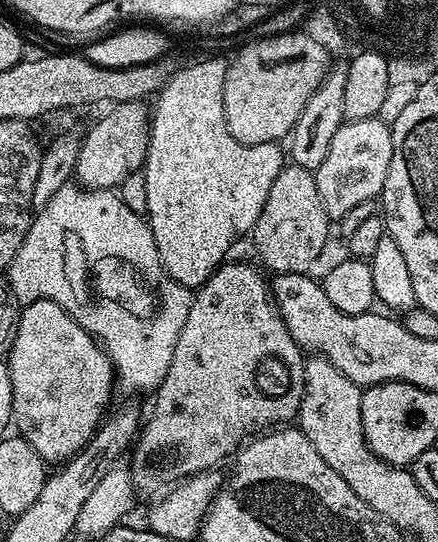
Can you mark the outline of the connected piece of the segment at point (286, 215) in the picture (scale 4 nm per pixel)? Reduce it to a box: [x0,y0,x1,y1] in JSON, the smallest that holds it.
[250,166,330,275]

